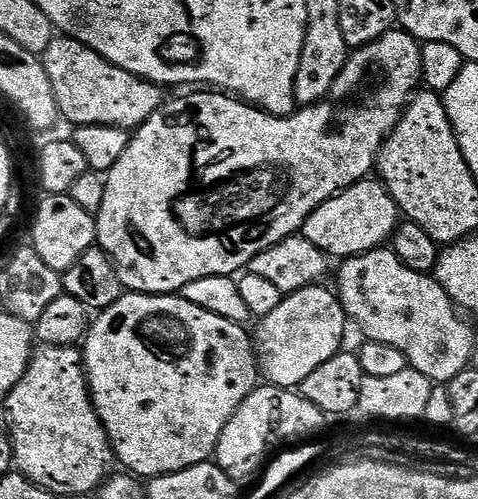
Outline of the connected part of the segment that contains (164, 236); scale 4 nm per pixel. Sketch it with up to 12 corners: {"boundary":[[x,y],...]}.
{"boundary":[[395,28],[289,116],[190,92],[105,175],[123,287],[245,271],[375,169]]}

